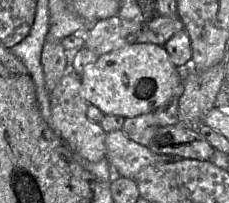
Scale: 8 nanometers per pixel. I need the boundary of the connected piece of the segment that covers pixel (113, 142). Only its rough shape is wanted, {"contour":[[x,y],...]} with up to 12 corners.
{"contour":[[122,130],[106,133],[105,157],[122,176],[155,162],[184,157],[155,154]]}

